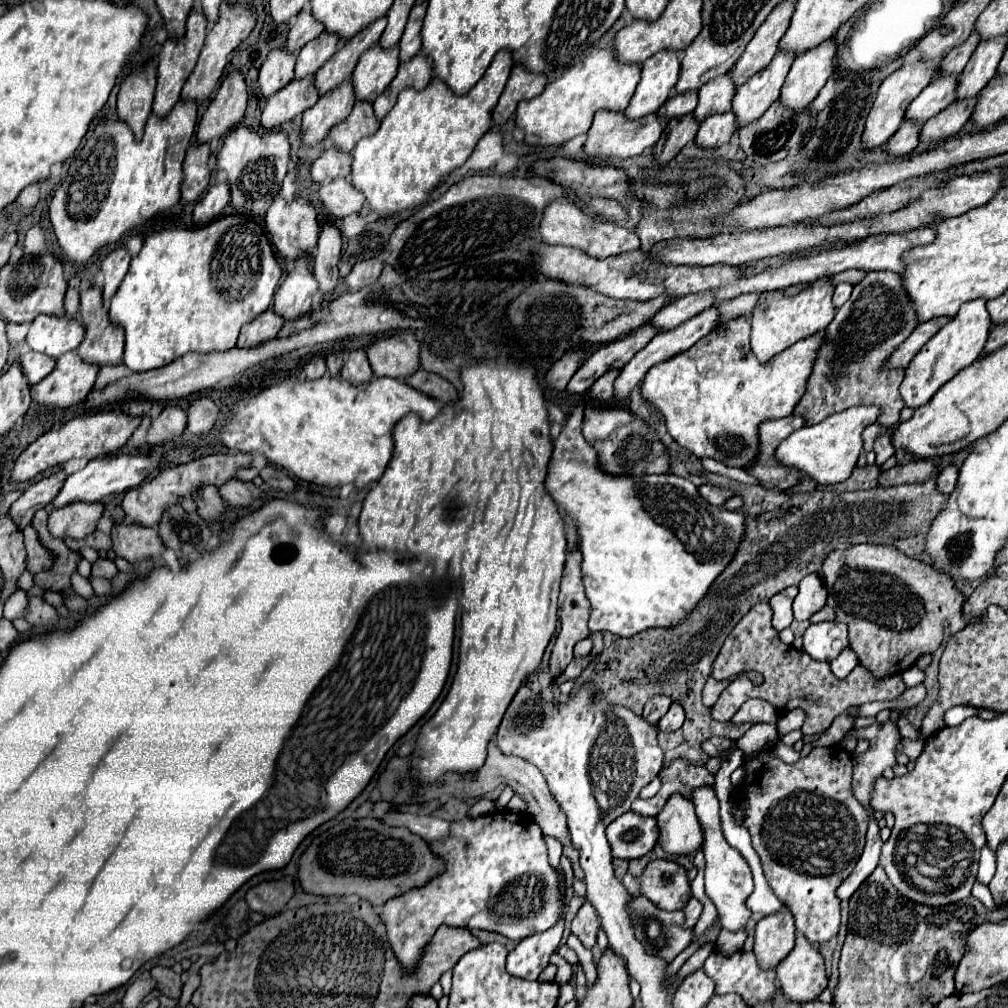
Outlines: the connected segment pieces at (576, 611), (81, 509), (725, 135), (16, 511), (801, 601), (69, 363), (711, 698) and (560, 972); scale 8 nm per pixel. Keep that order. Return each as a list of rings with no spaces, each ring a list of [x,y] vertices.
[[[577,548],[567,556],[567,564],[565,564],[565,572],[563,572],[563,580],[561,580],[561,594],[559,594],[559,620],[561,620],[561,630],[557,634],[555,646],[553,646],[553,654],[551,654],[551,678],[555,680],[565,668],[567,664],[573,660],[573,646],[589,636],[589,628],[587,628],[587,620],[589,620],[589,602],[581,584],[581,554],[577,552]]]
[[[67,504],[49,512],[49,532],[53,538],[83,540],[95,532],[95,524],[103,514],[103,504]]]
[[[731,112],[709,116],[709,120],[705,120],[699,126],[699,132],[695,136],[695,144],[699,148],[719,148],[731,140],[733,132],[735,132],[735,128],[733,128],[733,114]]]
[[[59,472],[55,476],[43,478],[35,484],[31,484],[9,508],[9,516],[15,522],[15,526],[19,530],[23,530],[27,524],[31,524],[33,514],[41,508],[45,508],[49,504],[49,500],[57,494],[57,488],[61,488],[63,480],[65,480],[65,472]]]
[[[809,574],[799,584],[799,594],[793,602],[795,620],[809,620],[809,616],[821,610],[827,602],[827,590],[819,574]]]
[[[69,352],[69,356],[57,360],[49,376],[31,386],[33,402],[47,410],[79,404],[91,390],[97,370],[93,364],[83,364],[75,352]]]
[[[709,678],[709,680],[705,682],[705,688],[703,688],[703,702],[705,702],[707,706],[713,706],[713,704],[717,702],[719,694],[729,686],[731,681],[732,679],[715,680],[715,678]]]
[[[557,952],[551,956],[551,964],[555,964],[555,966],[557,966],[557,978],[555,978],[555,982],[557,982],[557,984],[565,984],[565,982],[569,982],[569,980],[571,980],[573,966],[571,966],[569,962],[565,962]]]

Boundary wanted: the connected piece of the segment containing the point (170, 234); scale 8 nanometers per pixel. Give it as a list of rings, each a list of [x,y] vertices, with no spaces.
[[[231,214],[201,228],[173,228],[148,234],[139,256],[131,260],[131,268],[111,298],[109,308],[111,322],[125,330],[123,364],[131,372],[147,372],[167,366],[189,352],[213,354],[235,348],[241,326],[273,304],[279,278],[281,266],[263,228],[243,216]]]

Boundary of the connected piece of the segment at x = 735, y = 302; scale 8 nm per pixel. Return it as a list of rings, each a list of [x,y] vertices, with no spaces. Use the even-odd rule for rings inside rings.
[[[741,294],[735,296],[731,300],[721,300],[717,304],[717,312],[719,312],[719,324],[717,330],[721,330],[723,326],[727,326],[727,322],[735,320],[735,318],[751,318],[753,310],[757,308],[759,300],[763,294]]]

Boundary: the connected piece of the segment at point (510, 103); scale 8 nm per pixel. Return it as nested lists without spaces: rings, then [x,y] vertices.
[[[515,66],[511,70],[511,76],[507,80],[507,86],[493,110],[493,124],[503,126],[515,112],[515,106],[521,100],[531,100],[543,92],[547,84],[547,76],[537,76],[531,72],[525,72],[521,66]]]

